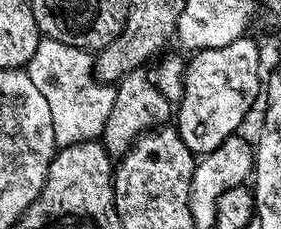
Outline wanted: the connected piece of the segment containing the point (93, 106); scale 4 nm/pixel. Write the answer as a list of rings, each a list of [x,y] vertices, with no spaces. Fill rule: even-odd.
[[[52,38],[40,39],[37,51],[30,58],[26,72],[41,91],[41,96],[49,103],[49,110],[53,115],[55,142],[58,147],[71,146],[73,143],[98,139],[103,132],[105,120],[109,118],[109,111],[116,99],[116,89],[109,84],[102,84],[95,77],[94,57],[86,50],[73,48],[71,45],[61,44]]]

